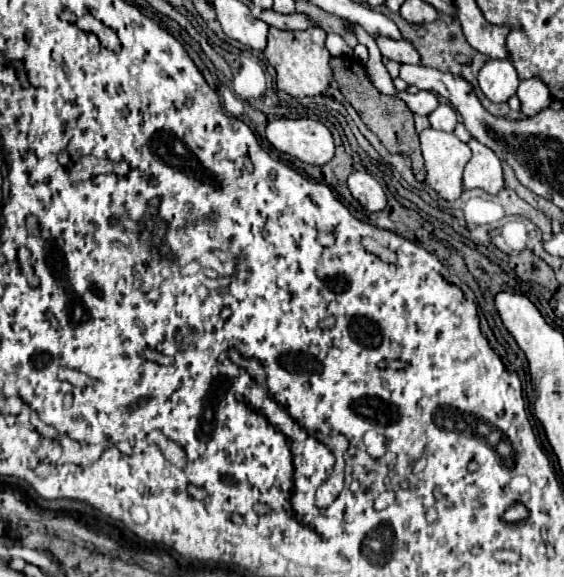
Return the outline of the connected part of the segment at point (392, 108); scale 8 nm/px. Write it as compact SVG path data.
M331 58L331 68L335 82L339 84L339 90L343 92L345 100L357 110L363 124L379 138L379 142L387 148L391 154L405 154L411 158L413 174L419 182L425 180L425 166L421 162L421 150L419 150L419 136L415 132L413 124L413 112L407 108L403 100L397 96L383 96L369 80L365 68L355 58Z

